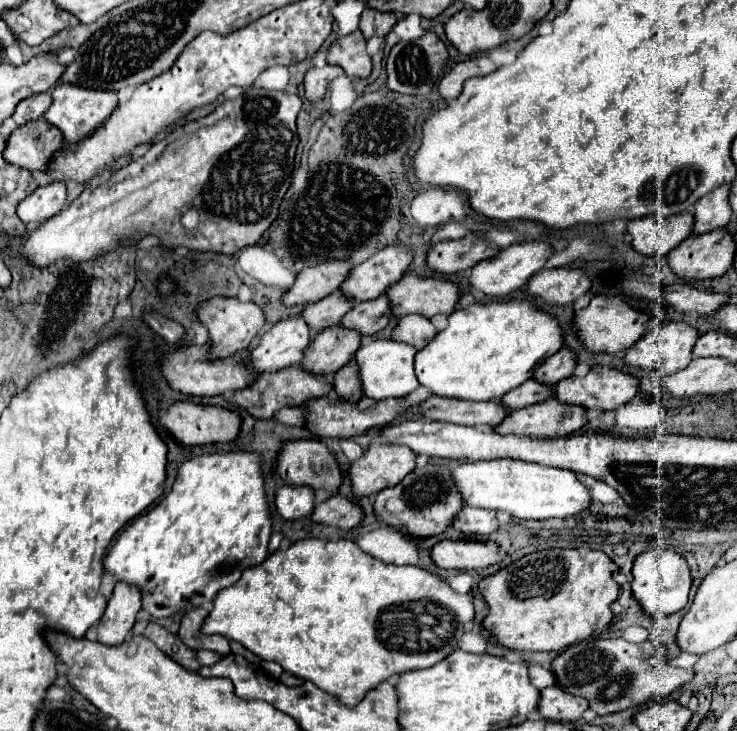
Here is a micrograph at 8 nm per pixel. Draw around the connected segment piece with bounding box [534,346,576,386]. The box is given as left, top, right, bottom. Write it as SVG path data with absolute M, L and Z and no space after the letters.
M562 348L558 354L550 356L536 372L534 372L534 380L538 382L546 382L548 386L556 386L562 378L572 376L576 368L576 352L572 352L570 348Z

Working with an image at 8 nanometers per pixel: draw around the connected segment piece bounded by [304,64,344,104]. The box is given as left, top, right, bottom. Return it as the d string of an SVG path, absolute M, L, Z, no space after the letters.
M322 66L322 68L310 68L308 74L306 74L306 80L304 80L304 96L308 102L320 102L324 96L326 96L326 90L328 90L328 84L342 76L344 70L336 68L336 66Z

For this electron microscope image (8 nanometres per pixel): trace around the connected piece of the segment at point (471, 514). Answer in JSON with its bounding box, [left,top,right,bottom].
[454,506,500,536]

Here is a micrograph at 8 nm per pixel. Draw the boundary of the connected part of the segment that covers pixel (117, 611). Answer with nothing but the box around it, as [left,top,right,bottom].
[98,582,140,646]

